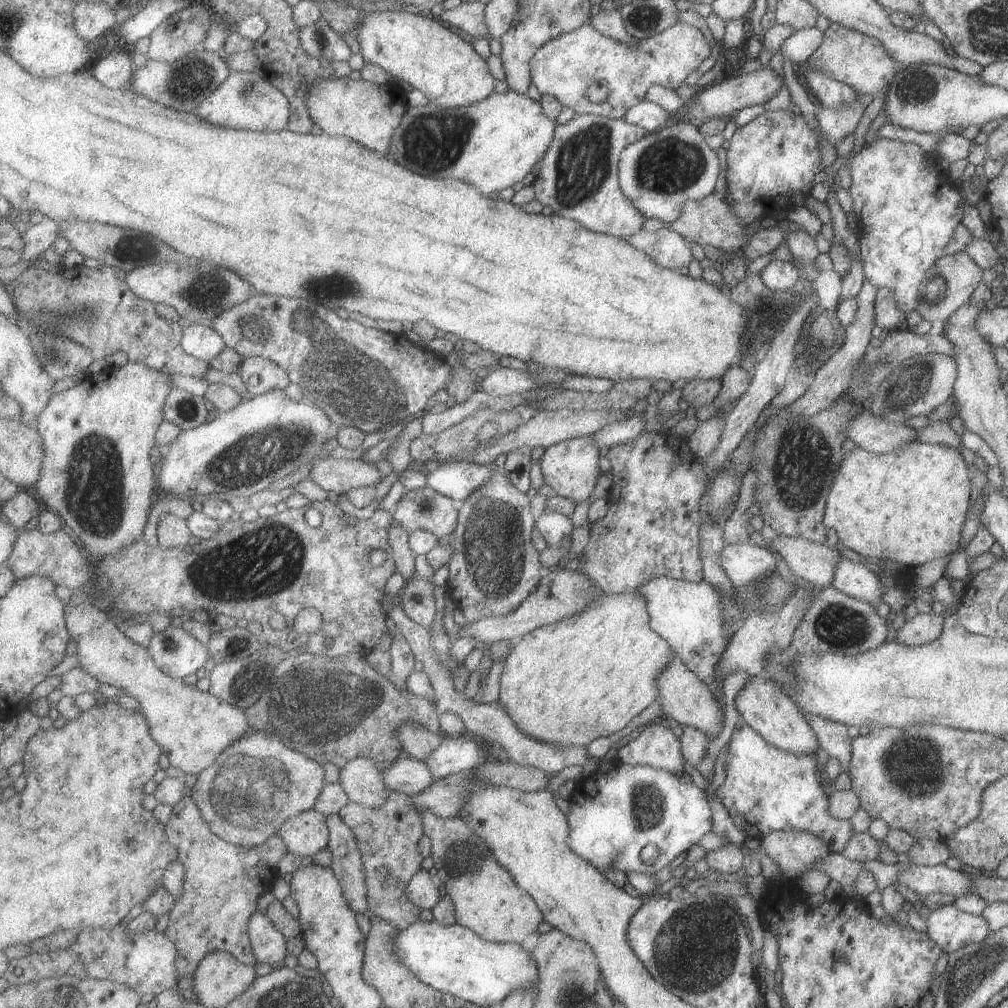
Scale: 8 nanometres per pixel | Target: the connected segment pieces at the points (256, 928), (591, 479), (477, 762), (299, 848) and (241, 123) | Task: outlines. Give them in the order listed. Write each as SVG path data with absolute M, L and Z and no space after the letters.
M262 910L256 912L250 920L250 936L258 963L281 966L286 964L289 953L288 939Z
M592 435L555 444L546 450L541 460L545 484L550 485L564 498L577 503L586 502L591 494L594 494L594 486L600 476L598 458L600 458L600 448Z
M448 736L440 748L430 754L426 764L434 772L436 780L471 771L488 762L488 748L474 738Z
M316 808L301 812L286 821L281 835L299 860L318 854L330 846L329 815Z
M238 72L232 76L198 108L194 114L210 120L212 124L226 128L246 128L246 130L286 130L289 128L293 106L288 95L279 89L263 72Z

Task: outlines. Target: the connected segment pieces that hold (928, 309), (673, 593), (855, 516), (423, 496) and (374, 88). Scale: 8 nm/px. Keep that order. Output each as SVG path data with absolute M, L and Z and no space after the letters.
M964 251L938 258L926 272L924 280L920 282L916 311L924 320L929 320L931 323L946 322L960 306L968 302L972 292L982 282L982 274L983 269Z
M658 576L654 580L648 580L646 584L639 586L638 592L646 599L649 606L649 625L653 627L656 634L666 639L670 643L670 648L674 650L678 658L682 658L682 662L707 684L714 680L713 668L721 657L721 654L727 649L730 636L726 636L726 626L724 626L724 618L722 618L722 596L720 592L708 584L706 580L700 582L688 582Z
M913 441L910 444L906 444L906 446L902 446L900 450L894 450L894 452L888 452L888 454L871 453L863 448L856 447L851 451L845 452L845 460L834 478L825 504L823 522L827 527L835 530L839 540L846 548L850 548L850 550L854 550L858 554L862 554L862 556L870 556L877 562L881 560L896 560L904 568L911 566L914 569L921 564L930 562L930 560L944 558L944 556L952 555L959 550L960 536L962 536L962 528L964 528L966 518L968 518L970 496L972 496L970 490L971 470L972 468L966 465L961 452L951 446Z
M428 486L406 491L394 513L395 521L411 534L424 529L449 540L458 528L461 507L454 498Z
M346 77L316 80L308 92L308 106L316 124L325 133L357 140L380 153L390 152L396 130L402 126L410 104L409 92L395 80L379 84L365 79L356 81Z

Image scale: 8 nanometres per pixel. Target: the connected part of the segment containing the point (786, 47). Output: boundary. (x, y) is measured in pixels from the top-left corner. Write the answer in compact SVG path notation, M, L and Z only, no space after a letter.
M818 27L797 30L784 40L779 52L784 58L799 66L816 52L822 40L824 40L824 33Z

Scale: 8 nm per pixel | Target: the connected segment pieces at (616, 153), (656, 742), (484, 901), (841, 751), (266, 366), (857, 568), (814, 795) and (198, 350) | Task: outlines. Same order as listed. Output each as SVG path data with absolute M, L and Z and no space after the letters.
M596 114L577 115L567 124L558 126L554 144L543 158L541 172L535 179L537 198L558 214L574 218L590 226L590 230L629 238L644 224L634 203L624 196L619 183L618 164L626 146L641 140L648 131L626 122Z
M662 719L648 722L634 740L619 748L616 760L632 766L662 768L678 776L685 772L681 740Z
M432 810L423 814L426 835L433 841L432 857L445 894L454 898L458 923L474 929L490 942L525 943L546 921L544 912L530 891L524 890L490 848L461 816L442 818Z
M806 712L803 715L814 730L819 745L826 750L829 758L836 758L840 762L841 772L848 774L850 760L852 760L852 738L848 734L846 724L832 722Z
M246 358L240 375L243 390L249 396L268 394L272 390L286 390L293 382L290 372L270 358Z
M842 558L836 564L831 586L871 605L878 605L882 601L882 592L884 592L877 574L870 571L866 564L846 558Z
M741 721L740 727L734 729L734 734L727 745L726 777L724 783L716 789L716 796L728 809L738 830L742 830L746 836L763 838L769 832L785 831L790 828L796 829L798 832L810 832L814 836L820 836L831 853L840 854L846 848L848 840L856 834L856 830L852 828L850 820L834 818L828 814L830 794L827 795L824 792L821 778L816 776L818 765L816 754L784 752L784 750L768 744L758 732L743 721Z
M192 325L185 328L183 345L186 352L196 358L214 362L226 348L230 348L226 338L215 328L206 325Z

